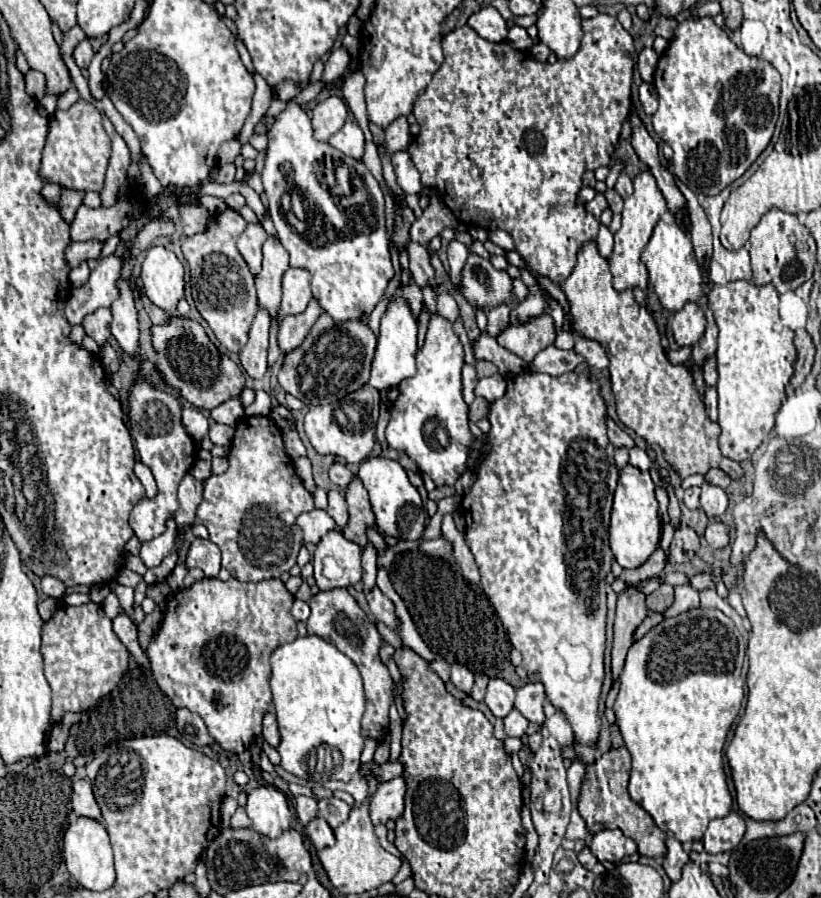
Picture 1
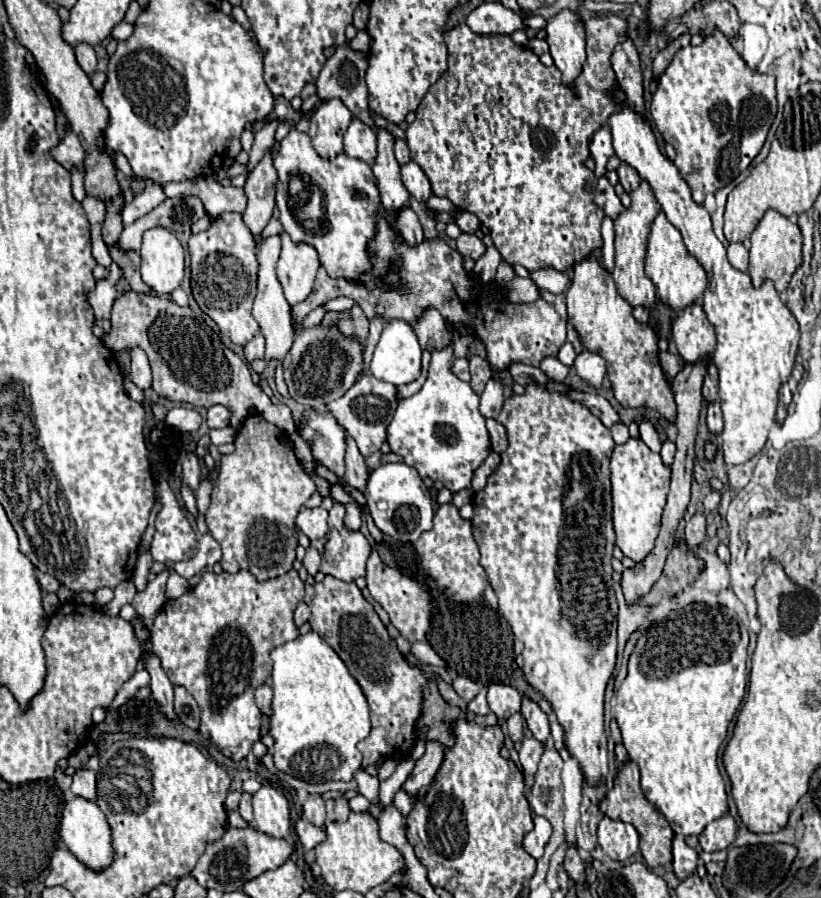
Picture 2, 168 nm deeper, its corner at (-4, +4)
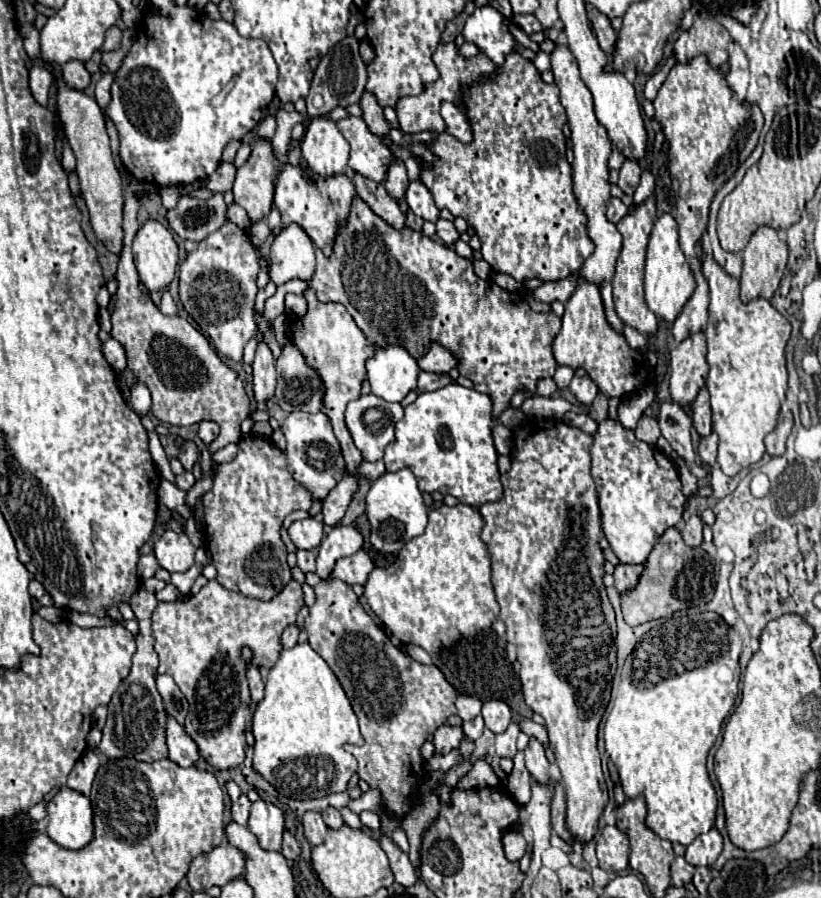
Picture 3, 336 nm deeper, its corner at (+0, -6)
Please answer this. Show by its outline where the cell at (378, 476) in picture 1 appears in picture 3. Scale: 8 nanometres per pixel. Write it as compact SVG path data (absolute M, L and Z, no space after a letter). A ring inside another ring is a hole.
M404 468L398 472L386 472L378 480L372 482L366 494L366 516L370 520L370 542L376 550L396 554L400 552L412 538L420 536L428 522L428 510L422 500L422 492L418 490L418 482L414 474Z

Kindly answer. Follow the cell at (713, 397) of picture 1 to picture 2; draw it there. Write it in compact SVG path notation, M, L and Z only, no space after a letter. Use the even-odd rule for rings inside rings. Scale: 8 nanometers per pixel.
M712 402L708 406L708 418L706 418L706 424L708 424L708 430L710 434L720 434L722 428L724 428L724 422L722 422L722 412L720 412L720 404L718 402Z

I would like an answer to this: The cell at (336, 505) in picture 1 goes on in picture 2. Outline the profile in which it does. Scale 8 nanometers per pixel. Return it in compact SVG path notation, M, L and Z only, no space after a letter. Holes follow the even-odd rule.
M346 504L346 516L344 516L344 526L348 530L358 530L362 524L362 514L354 504Z

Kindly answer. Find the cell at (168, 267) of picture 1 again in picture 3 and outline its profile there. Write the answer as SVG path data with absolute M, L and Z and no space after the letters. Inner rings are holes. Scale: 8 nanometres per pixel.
M148 220L138 230L132 252L140 282L150 292L166 290L176 276L178 264L178 244L174 242L170 230L164 228L160 222Z

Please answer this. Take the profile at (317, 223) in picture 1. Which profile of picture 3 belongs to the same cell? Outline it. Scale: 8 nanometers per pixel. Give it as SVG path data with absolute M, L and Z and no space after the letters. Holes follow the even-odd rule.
M286 162L284 168L274 178L274 206L282 214L282 226L298 224L314 242L316 248L324 252L324 256L332 254L332 246L340 230L348 222L348 214L352 208L356 194L356 186L350 176L346 174L334 174L334 176L320 176L312 168L306 168L302 164L290 164Z

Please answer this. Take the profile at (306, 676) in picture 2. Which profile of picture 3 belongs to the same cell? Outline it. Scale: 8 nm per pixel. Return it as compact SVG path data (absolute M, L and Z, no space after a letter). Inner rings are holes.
M308 642L280 652L266 680L264 700L256 708L252 734L256 738L254 770L280 794L296 800L344 792L358 768L356 758L344 750L344 744L364 742L358 718L336 674Z

